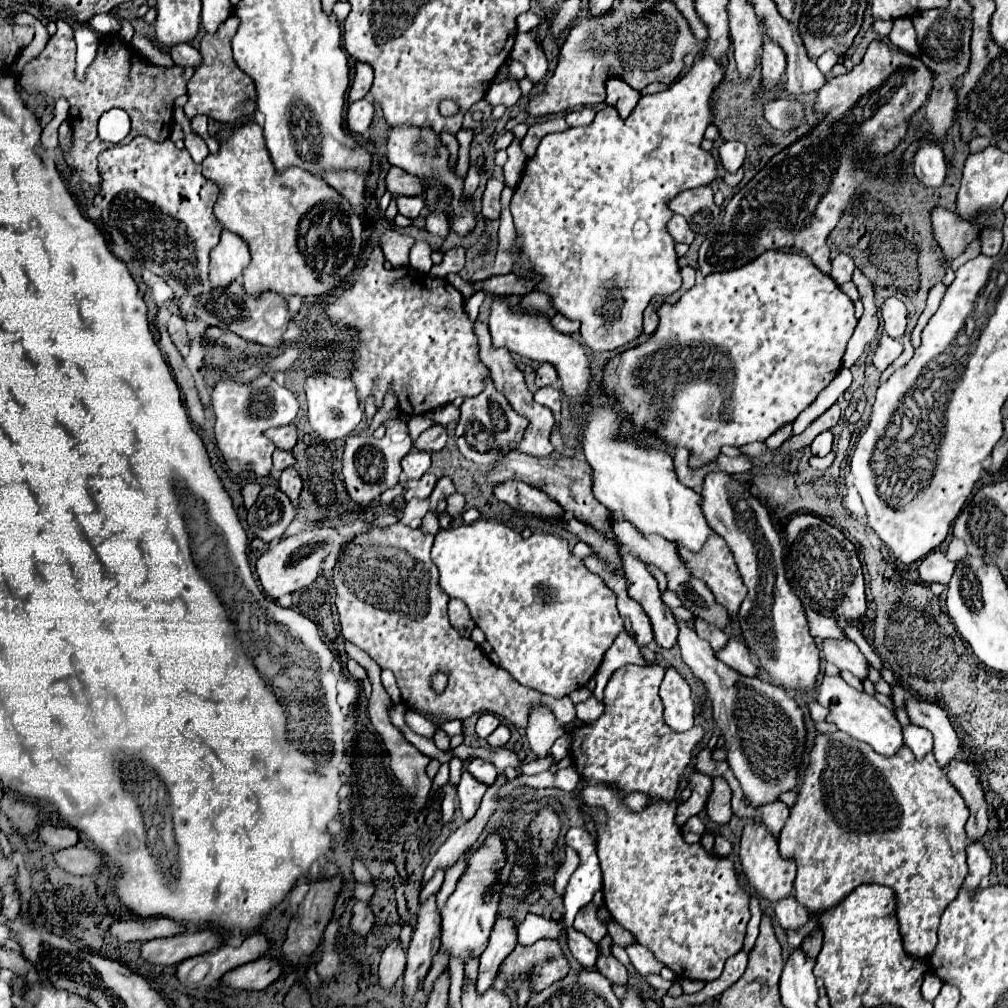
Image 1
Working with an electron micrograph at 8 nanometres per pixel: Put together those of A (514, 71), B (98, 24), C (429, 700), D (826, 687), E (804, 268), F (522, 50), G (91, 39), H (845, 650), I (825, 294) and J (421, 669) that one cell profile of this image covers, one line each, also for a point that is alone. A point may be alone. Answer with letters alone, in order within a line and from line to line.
A
B
C J
D
E I
F
G
H

